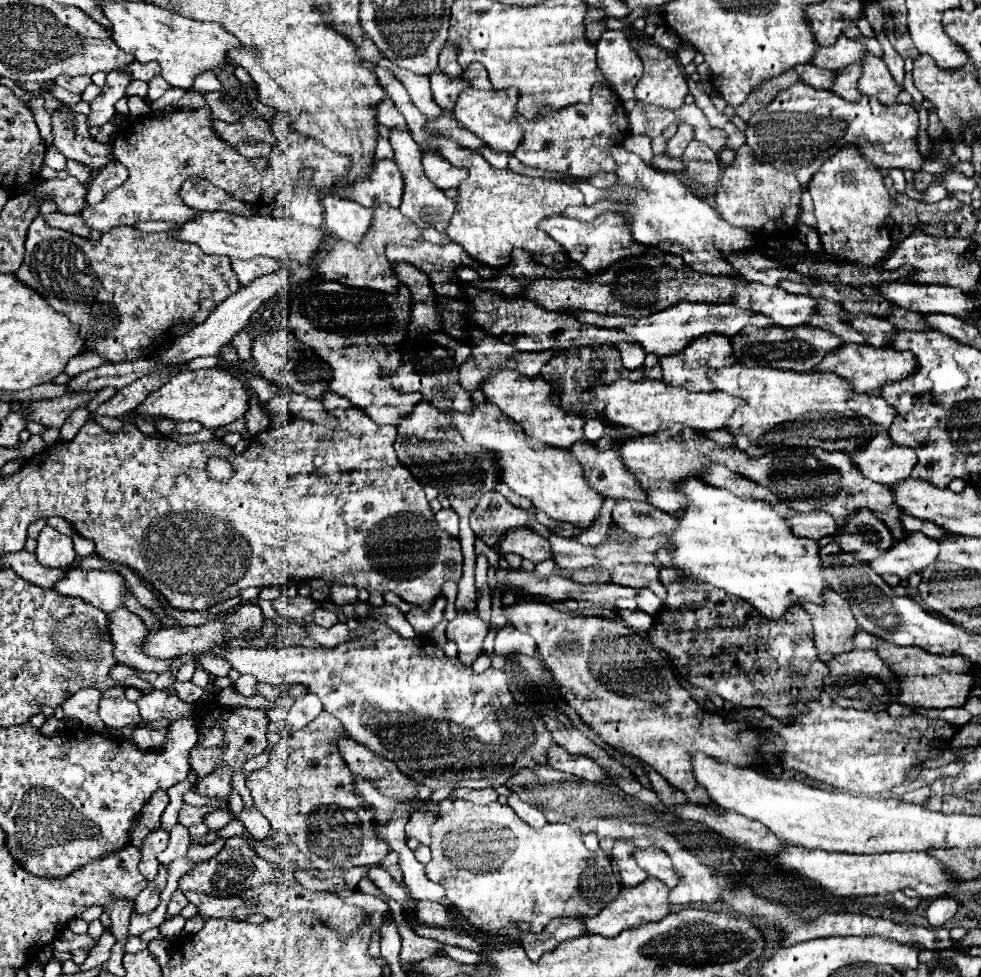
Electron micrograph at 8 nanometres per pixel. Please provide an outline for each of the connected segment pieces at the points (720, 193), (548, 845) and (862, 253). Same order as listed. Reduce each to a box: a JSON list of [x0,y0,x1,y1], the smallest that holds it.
[[716,144,802,234],[426,798,622,940],[808,146,892,266]]

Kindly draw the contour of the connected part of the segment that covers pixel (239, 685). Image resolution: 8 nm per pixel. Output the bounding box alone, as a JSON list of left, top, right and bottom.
[236,676,256,696]

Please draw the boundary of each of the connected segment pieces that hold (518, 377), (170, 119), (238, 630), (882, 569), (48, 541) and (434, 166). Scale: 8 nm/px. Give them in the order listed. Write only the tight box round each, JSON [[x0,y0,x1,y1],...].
[[480,370,586,450],[82,106,352,232],[228,604,264,638],[868,534,936,578],[36,526,76,568],[422,154,466,190]]

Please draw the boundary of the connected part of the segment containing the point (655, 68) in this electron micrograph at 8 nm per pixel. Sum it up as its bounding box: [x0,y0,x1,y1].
[636,42,688,108]

